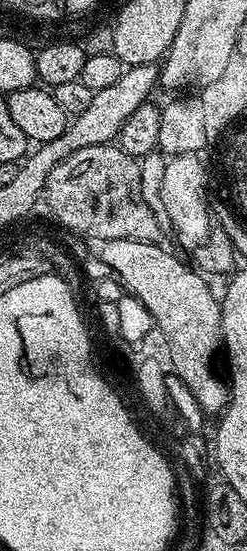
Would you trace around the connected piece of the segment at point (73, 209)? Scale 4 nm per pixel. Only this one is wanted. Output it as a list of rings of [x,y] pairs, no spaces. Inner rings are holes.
[[[113,142],[76,149],[72,157],[60,161],[46,179],[44,203],[68,230],[90,239],[131,239],[157,244],[164,239],[164,233],[140,189],[139,160],[124,153]]]

